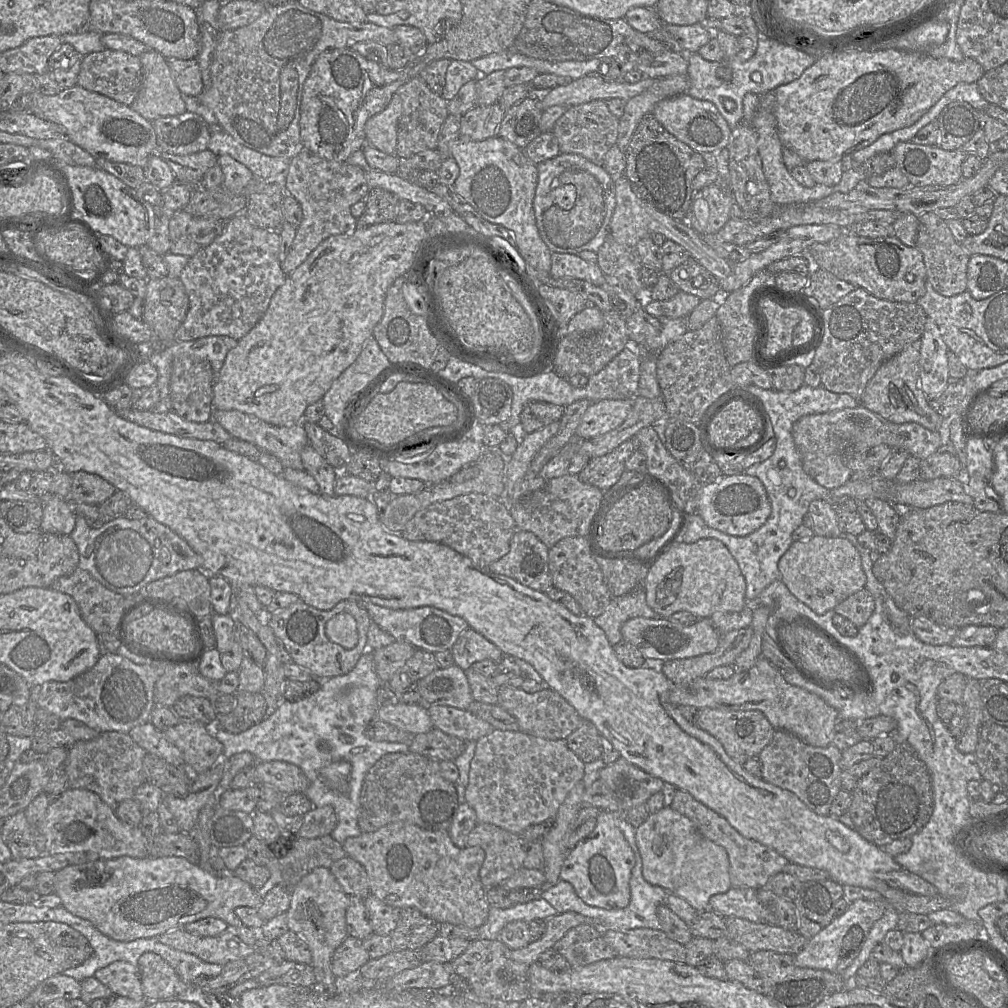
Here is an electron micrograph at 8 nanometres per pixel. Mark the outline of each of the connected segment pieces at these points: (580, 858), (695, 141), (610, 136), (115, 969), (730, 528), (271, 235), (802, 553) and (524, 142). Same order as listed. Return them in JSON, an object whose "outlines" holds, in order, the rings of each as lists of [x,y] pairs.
{"outlines":[[[[601,811],[597,817],[594,830],[585,838],[580,840],[566,857],[560,871],[560,880],[569,882],[575,889],[577,895],[587,904],[606,910],[623,909],[630,902],[630,878],[635,865],[634,852],[625,839],[622,831],[617,826],[617,815],[623,813],[613,813]]],[[[684,93],[661,100],[652,113],[670,134],[701,154],[722,150],[729,144],[732,129],[710,101],[699,100]]],[[[596,99],[570,106],[556,121],[552,132],[559,144],[560,154],[578,154],[597,165],[602,165],[608,150],[616,144],[619,118],[614,116],[605,100]]],[[[115,961],[97,970],[93,977],[107,986],[113,996],[122,996],[133,1000],[145,999],[139,968],[129,962]]],[[[723,476],[715,483],[703,485],[697,513],[711,528],[734,536],[746,536],[759,529],[771,514],[771,504],[762,482],[755,476]]],[[[244,213],[225,222],[221,234],[210,245],[192,256],[179,276],[189,298],[189,308],[184,321],[175,332],[173,341],[192,341],[219,335],[240,340],[245,336],[264,315],[273,294],[286,280],[279,260],[280,244],[278,231],[252,225]]],[[[814,535],[808,540],[793,541],[780,558],[778,569],[788,590],[818,615],[834,609],[866,585],[858,550],[848,539],[841,537]]],[[[525,98],[506,110],[497,136],[524,149],[542,133],[539,125],[543,111],[540,100]]]]}

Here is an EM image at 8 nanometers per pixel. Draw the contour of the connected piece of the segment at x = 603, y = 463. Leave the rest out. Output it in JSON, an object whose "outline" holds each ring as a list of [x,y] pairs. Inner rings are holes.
{"outline":[[[626,440],[611,452],[591,458],[578,477],[605,493],[619,481],[625,471],[626,461],[634,450],[633,441]]]}

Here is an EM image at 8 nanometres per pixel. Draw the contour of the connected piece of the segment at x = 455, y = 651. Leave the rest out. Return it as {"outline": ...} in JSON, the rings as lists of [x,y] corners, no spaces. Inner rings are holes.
{"outline":[[[468,628],[460,635],[451,652],[455,664],[464,671],[476,662],[485,659],[499,662],[504,657],[502,651],[494,643],[472,628]]]}

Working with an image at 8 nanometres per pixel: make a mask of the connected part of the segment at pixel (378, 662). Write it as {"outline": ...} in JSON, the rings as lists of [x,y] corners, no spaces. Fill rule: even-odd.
{"outline":[[[399,641],[374,649],[372,651],[374,668],[382,683],[388,683],[416,650],[411,644]]]}

